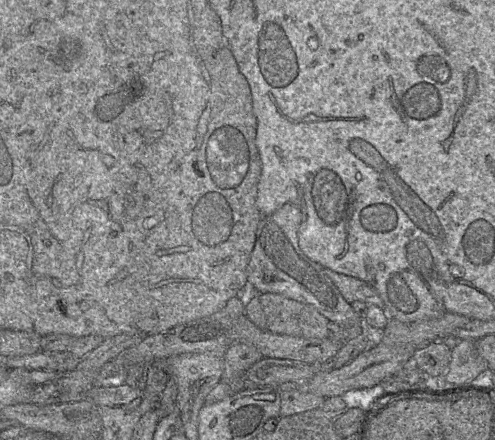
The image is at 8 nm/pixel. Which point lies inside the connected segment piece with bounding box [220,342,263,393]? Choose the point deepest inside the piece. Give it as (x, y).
(239, 357)

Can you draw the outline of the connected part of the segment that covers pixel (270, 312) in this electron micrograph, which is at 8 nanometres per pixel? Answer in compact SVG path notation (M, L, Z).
M259 293L245 307L245 315L258 328L274 334L324 339L328 337L329 320L311 305L286 298L280 294Z

